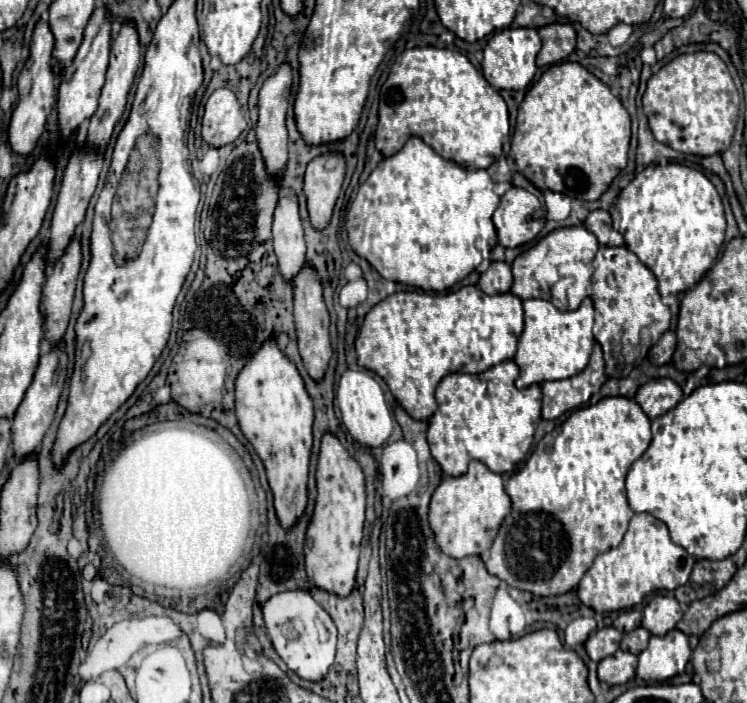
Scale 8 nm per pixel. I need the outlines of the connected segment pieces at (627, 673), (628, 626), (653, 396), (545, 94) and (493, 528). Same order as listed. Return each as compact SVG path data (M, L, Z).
M616 651L614 655L598 663L598 679L608 685L620 685L634 677L638 657L628 651Z
M630 609L630 611L622 611L616 621L614 621L614 627L620 631L620 633L628 633L628 631L634 631L642 621L642 613L636 611L636 609Z
M654 379L646 385L642 385L636 393L636 403L642 407L642 411L650 417L656 419L676 407L684 399L684 393L678 383L672 379Z
M556 63L534 83L518 107L516 131L512 137L512 159L518 171L530 179L538 189L550 189L572 195L582 201L596 201L612 183L612 179L626 167L630 145L630 115L612 95L610 87L594 77L580 63Z
M470 461L470 467L460 477L446 477L436 487L430 501L430 529L442 553L454 559L468 555L482 555L492 547L492 541L510 513L510 497L504 491L504 481L498 473L492 473L484 463Z

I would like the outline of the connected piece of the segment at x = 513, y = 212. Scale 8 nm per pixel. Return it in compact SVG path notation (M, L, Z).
M510 187L494 213L498 243L502 247L518 247L532 241L546 221L542 203L536 195L522 187Z

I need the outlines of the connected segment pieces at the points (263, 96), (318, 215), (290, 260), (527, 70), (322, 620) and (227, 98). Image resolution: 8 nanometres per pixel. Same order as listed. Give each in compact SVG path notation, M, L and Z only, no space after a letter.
M282 63L274 75L270 75L262 89L260 89L260 119L256 125L256 137L260 143L260 151L264 155L264 161L268 163L268 171L272 175L278 175L288 159L288 131L286 131L286 113L288 113L288 101L292 95L292 67L288 63Z
M324 153L308 163L304 177L304 193L308 199L308 213L314 227L326 227L340 195L346 175L346 159L342 153Z
M296 195L280 197L274 211L274 251L278 257L278 267L284 279L292 281L296 271L306 263L304 229L298 211Z
M502 29L488 39L484 47L482 73L494 89L526 89L536 73L536 55L540 51L540 37L536 29Z
M304 589L272 595L262 611L268 637L284 663L302 679L320 681L328 673L328 667L334 663L336 653L336 625L330 615Z
M216 89L204 109L202 137L210 147L234 143L246 125L240 103L230 89Z

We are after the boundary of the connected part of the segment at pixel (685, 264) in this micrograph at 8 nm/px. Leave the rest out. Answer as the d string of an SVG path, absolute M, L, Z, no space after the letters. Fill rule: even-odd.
M670 163L670 165L648 165L648 167L644 167L640 173L636 173L636 177L620 191L620 195L618 195L618 199L616 199L616 203L614 203L614 207L612 207L612 211L610 211L610 215L612 215L612 221L614 221L614 227L616 227L616 231L620 231L622 235L624 235L624 241L626 241L626 247L630 249L630 251L634 251L636 255L638 255L638 259L656 275L656 279L658 279L658 291L660 291L660 295L662 297L668 297L668 293L672 293L672 295L680 295L680 293L684 293L684 291L688 291L688 289L692 289L706 273L708 273L708 269L714 265L714 261L716 261L716 257L718 257L718 253L720 253L720 247L722 247L722 243L724 243L724 231L726 231L726 219L724 219L724 207L722 207L722 199L720 199L720 195L718 195L718 191L716 191L716 187L710 183L710 179L702 173L702 171L696 171L696 169L690 169L690 167L686 167L686 165L680 165L680 163Z

